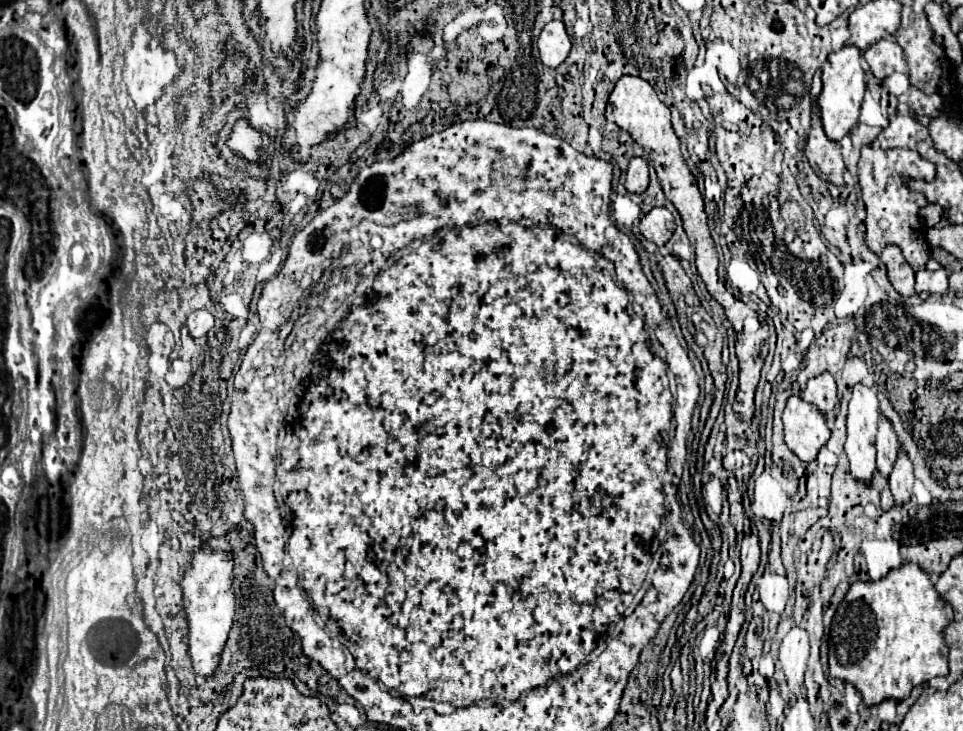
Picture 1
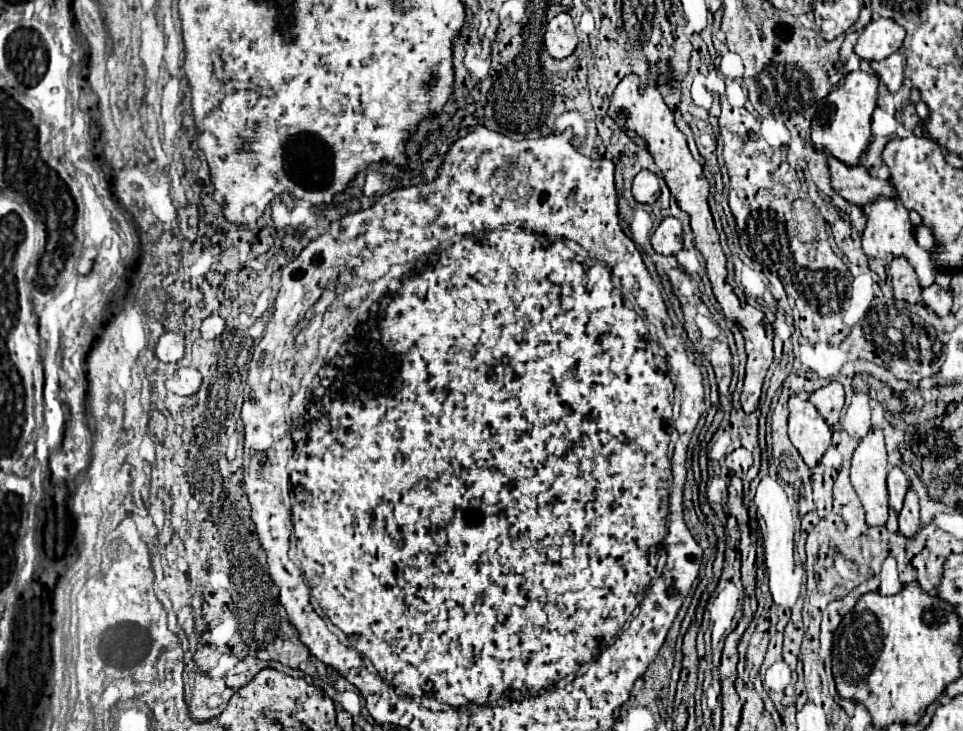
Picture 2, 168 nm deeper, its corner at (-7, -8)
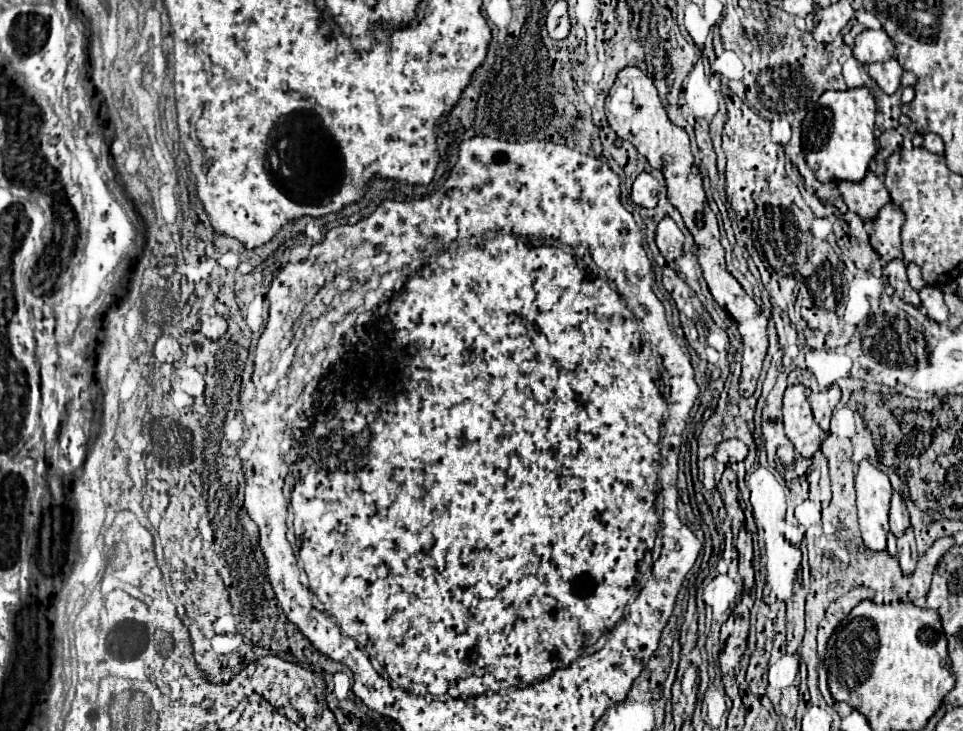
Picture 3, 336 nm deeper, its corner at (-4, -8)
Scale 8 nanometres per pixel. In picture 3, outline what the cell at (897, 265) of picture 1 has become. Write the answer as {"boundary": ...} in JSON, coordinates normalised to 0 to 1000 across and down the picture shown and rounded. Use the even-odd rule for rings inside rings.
{"boundary":[[[926,356],[918,364],[918,378],[922,380],[924,391],[928,394],[928,399],[943,416],[955,419],[955,408],[953,399],[943,389],[943,378],[941,378],[941,361],[937,356]]]}

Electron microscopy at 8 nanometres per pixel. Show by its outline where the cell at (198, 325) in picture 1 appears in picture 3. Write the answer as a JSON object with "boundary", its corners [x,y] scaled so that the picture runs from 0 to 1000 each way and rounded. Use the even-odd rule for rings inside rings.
{"boundary":[[[218,432],[218,435],[210,438],[210,457],[218,465],[226,465],[228,460],[233,460],[235,449],[237,449],[237,443],[228,432]]]}

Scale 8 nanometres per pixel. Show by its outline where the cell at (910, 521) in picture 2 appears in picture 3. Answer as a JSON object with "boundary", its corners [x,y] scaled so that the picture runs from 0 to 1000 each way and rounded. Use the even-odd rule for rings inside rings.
{"boundary":[[[941,722],[937,728],[937,733],[933,736],[933,766],[935,766],[935,777],[939,782],[949,782],[953,755],[951,755],[951,739],[949,739],[947,722]]]}

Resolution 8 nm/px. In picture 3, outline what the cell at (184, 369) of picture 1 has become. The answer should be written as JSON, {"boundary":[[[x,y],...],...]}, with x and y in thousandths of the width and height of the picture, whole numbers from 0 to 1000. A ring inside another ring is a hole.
{"boundary":[[[185,503],[179,512],[177,523],[179,523],[181,534],[189,534],[189,536],[193,536],[199,544],[212,539],[212,517],[201,503]]]}

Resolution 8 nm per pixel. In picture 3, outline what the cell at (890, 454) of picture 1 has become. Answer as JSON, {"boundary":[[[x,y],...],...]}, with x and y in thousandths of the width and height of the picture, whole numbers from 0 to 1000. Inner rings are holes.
{"boundary":[[[928,670],[926,684],[924,684],[924,728],[928,733],[935,733],[935,728],[943,720],[945,720],[945,706],[941,698],[941,687],[939,687],[937,676],[933,670]]]}

